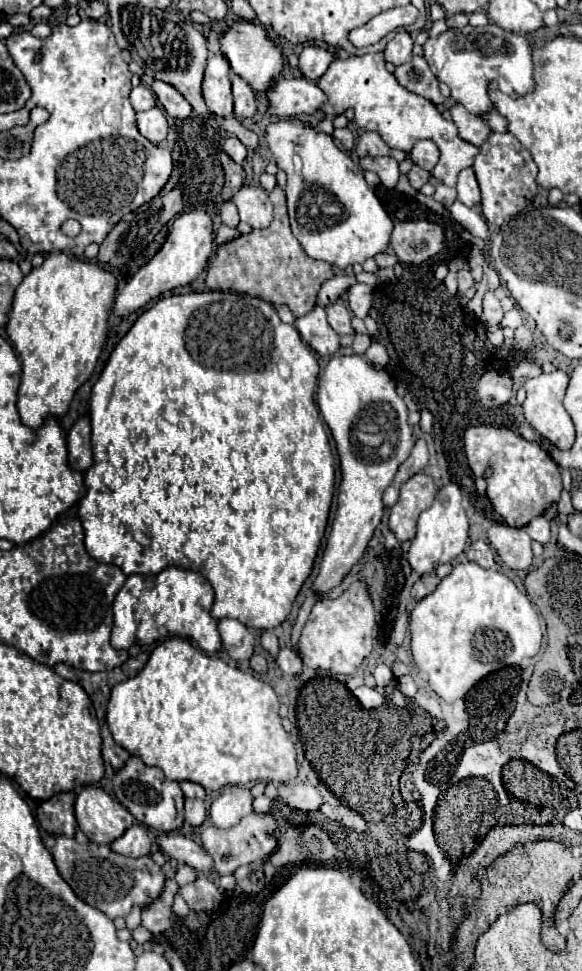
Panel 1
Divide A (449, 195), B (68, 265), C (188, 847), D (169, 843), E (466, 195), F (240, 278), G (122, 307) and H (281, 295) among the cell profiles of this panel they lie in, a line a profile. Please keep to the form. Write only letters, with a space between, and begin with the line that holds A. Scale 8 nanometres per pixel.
A
B
C D
E
F H
G

